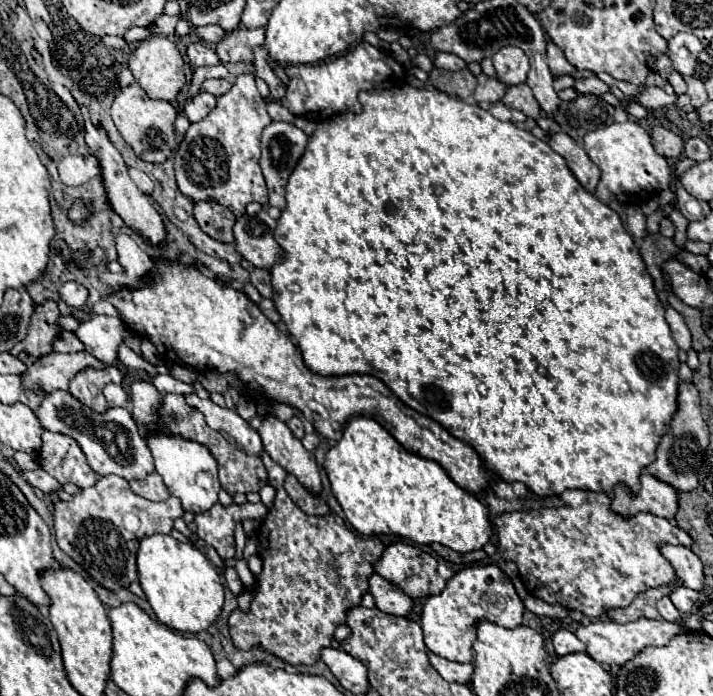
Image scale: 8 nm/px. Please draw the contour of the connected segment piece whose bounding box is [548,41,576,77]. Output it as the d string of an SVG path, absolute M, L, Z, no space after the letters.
M552 41L548 43L548 67L550 67L550 73L552 73L554 77L564 77L564 75L576 73L576 67L572 67L572 65L566 61L562 49L556 47Z

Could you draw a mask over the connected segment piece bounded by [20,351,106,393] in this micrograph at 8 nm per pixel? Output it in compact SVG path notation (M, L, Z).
M50 353L46 357L40 357L36 363L22 373L22 385L24 389L36 391L36 393L50 393L54 389L68 389L68 381L82 371L84 367L106 367L102 361L88 353Z

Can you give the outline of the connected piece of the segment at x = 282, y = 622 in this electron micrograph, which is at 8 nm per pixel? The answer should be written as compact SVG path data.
M262 451L260 457L262 457L264 467L266 467L266 471L268 471L268 483L274 485L274 487L278 489L278 493L276 493L274 507L268 511L268 515L266 515L266 519L264 519L264 523L262 523L262 527L260 527L260 551L258 551L258 553L260 553L262 563L264 563L262 573L258 575L258 579L260 579L260 589L256 590L254 601L252 601L248 613L244 613L242 609L234 609L234 611L230 613L230 617L228 617L228 633L230 633L232 643L234 643L238 649L248 651L248 649L262 647L266 653L276 655L276 657L292 663L292 665L314 665L316 661L320 661L320 651L322 651L324 647L330 647L330 643L332 643L332 639L334 639L336 627L346 623L346 613L348 613L348 609L358 607L360 601L362 601L362 597L368 593L368 589L370 589L368 579L370 579L370 575L374 573L374 565L380 561L380 557L382 557L382 553L384 553L384 543L382 543L378 537L364 537L364 539L358 537L358 535L352 533L352 531L344 525L344 521L342 521L338 515L334 515L334 513L324 515L324 517L306 515L302 509L298 509L298 505L294 505L294 501L288 497L288 493L286 493L284 487L282 487L282 485L284 485L284 479L286 479L286 471L284 471L278 463L274 463L266 451Z

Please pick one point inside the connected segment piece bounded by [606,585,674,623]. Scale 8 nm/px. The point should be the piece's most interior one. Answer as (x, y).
(644, 605)

